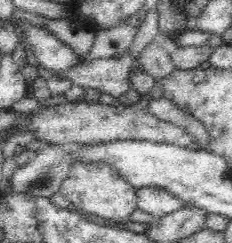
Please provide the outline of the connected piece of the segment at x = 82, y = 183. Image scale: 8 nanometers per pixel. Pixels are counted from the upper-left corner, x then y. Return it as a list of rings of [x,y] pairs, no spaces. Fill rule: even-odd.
[[[73,165],[69,179],[60,189],[61,195],[71,202],[71,208],[116,223],[126,223],[131,214],[138,209],[136,189],[133,188],[115,169],[109,165]]]

